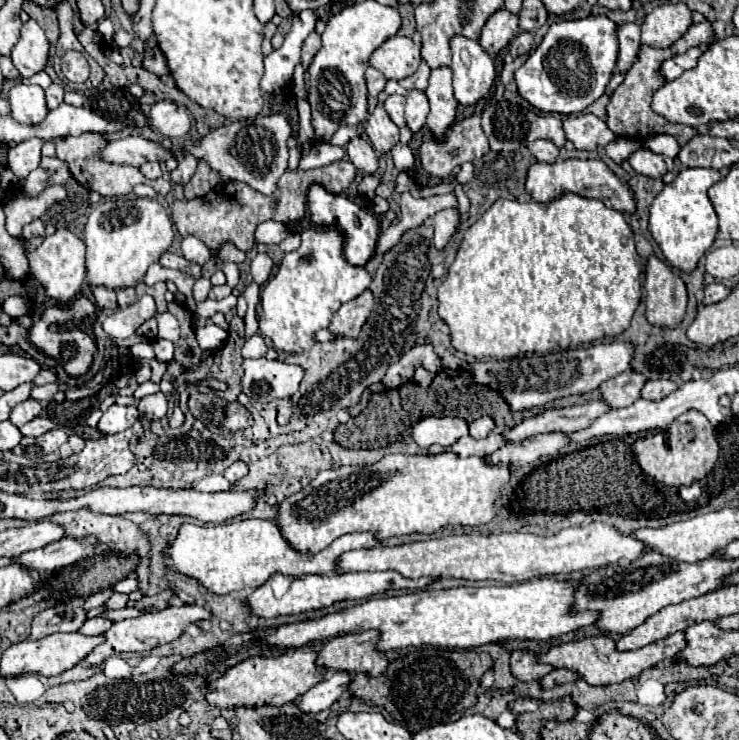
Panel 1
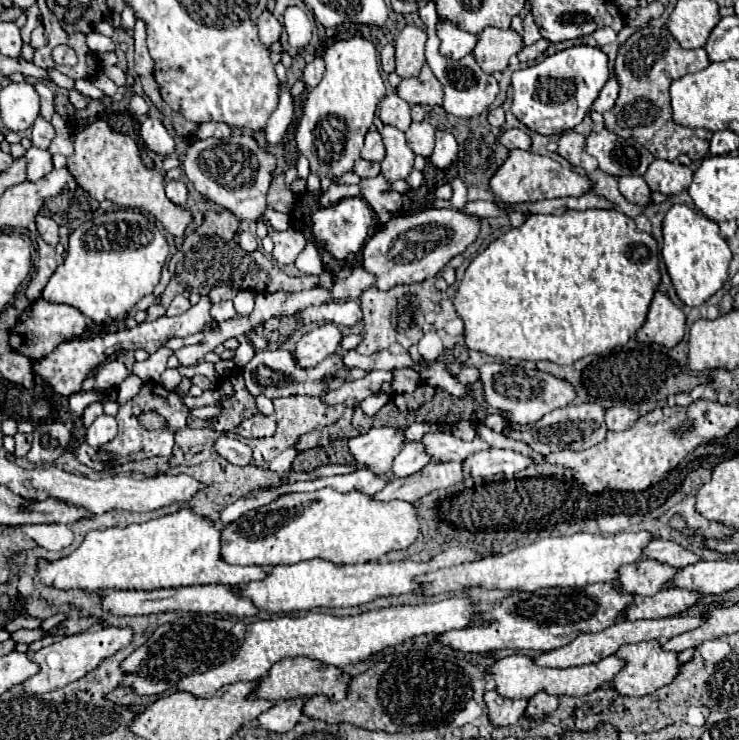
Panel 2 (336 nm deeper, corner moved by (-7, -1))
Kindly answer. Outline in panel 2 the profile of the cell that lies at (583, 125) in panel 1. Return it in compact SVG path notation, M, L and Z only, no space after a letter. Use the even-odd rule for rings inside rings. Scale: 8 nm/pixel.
M605 128L587 136L585 152L597 158L599 168L611 176L643 176L647 166L655 160L653 154L633 142L633 138L619 138Z

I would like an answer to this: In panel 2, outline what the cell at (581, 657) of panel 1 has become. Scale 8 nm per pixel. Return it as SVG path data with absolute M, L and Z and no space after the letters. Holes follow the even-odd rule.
M513 654L513 656L497 660L493 666L487 666L485 674L487 674L487 678L495 680L495 690L503 698L509 698L509 700L525 698L525 700L529 700L537 692L547 692L551 696L585 696L585 694L609 684L613 680L613 674L617 674L617 670L621 670L621 658L615 658L615 656L607 656L597 664L583 664L583 666L559 670L559 668L535 666L529 656Z

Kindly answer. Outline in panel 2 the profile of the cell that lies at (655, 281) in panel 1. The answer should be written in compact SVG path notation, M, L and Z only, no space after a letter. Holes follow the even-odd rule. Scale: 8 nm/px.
M655 292L645 324L637 330L639 342L655 342L667 348L677 346L685 336L685 314L665 294Z

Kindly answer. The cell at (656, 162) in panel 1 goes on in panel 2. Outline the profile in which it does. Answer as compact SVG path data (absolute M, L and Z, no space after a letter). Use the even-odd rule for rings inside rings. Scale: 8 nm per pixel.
M653 160L645 172L645 182L653 192L679 194L689 188L693 180L693 170L683 164L673 164L667 160Z

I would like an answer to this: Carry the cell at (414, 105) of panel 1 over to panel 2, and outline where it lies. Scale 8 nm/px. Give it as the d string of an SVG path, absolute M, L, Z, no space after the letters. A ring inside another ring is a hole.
M423 120L419 124L411 124L411 128L405 132L407 136L407 144L409 148L423 156L423 158L429 158L431 152L433 152L433 144L435 144L435 128Z

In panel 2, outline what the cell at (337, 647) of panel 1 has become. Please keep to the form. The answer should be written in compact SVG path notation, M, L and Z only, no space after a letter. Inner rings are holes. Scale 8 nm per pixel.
M293 658L293 660L279 660L271 666L269 674L259 680L255 690L249 694L249 698L263 698L269 702L287 700L287 698L301 698L301 696L315 696L323 694L329 700L345 698L345 686L341 672L335 666L321 666L321 662L313 662L309 658Z

